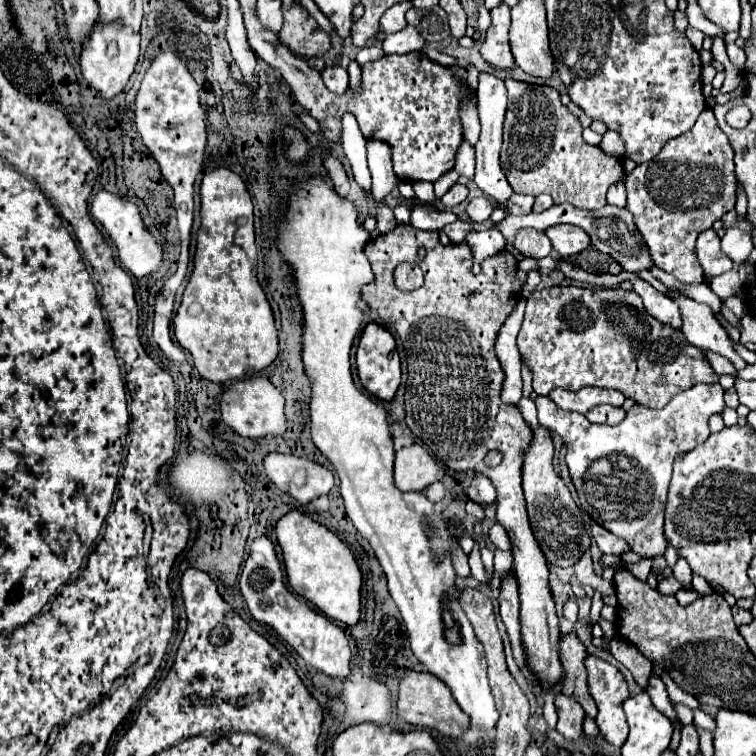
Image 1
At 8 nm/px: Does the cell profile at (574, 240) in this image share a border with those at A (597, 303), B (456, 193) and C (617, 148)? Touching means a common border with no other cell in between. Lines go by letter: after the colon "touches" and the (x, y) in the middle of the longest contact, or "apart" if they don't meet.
A: apart
B: apart
C: apart

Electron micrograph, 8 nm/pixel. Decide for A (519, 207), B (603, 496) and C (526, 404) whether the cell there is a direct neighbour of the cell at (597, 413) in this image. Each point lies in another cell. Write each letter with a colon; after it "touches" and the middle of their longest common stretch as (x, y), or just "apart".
A: apart
B: touches (605, 423)
C: apart

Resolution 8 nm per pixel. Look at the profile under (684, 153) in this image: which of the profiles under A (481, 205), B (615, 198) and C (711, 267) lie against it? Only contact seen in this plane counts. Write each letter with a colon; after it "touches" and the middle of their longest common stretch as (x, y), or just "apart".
A: apart
B: touches (626, 193)
C: touches (695, 250)

